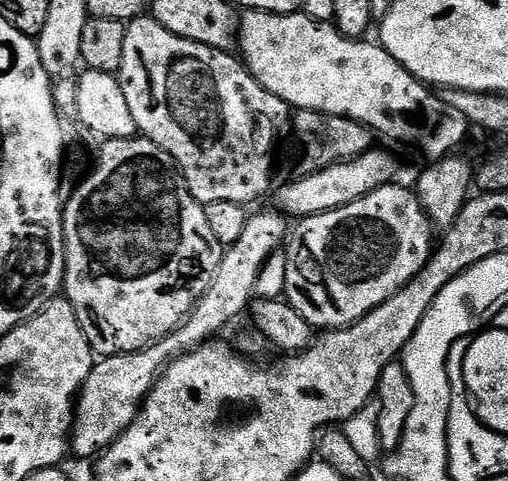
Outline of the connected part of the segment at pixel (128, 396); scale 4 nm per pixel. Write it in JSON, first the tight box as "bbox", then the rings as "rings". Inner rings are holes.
{"bbox":[69,208,289,459],"rings":[[[272,208],[272,210],[263,210],[260,214],[252,213],[250,217],[247,219],[247,223],[245,224],[245,232],[241,232],[241,240],[237,240],[237,244],[233,244],[232,246],[226,247],[223,252],[223,259],[221,260],[221,264],[217,268],[217,272],[213,276],[213,280],[209,284],[209,288],[205,292],[205,296],[191,309],[190,314],[187,315],[185,321],[179,325],[179,327],[172,332],[171,334],[167,334],[164,338],[159,339],[159,341],[152,344],[152,346],[146,346],[143,350],[138,350],[137,352],[133,352],[132,354],[114,354],[112,358],[103,358],[102,360],[96,361],[95,367],[91,369],[89,372],[89,376],[85,380],[85,384],[79,389],[79,397],[75,399],[75,412],[73,415],[73,421],[71,423],[71,433],[69,435],[69,450],[72,455],[76,454],[79,458],[91,458],[94,459],[96,456],[103,453],[107,447],[112,446],[114,442],[119,439],[120,435],[127,430],[129,424],[132,423],[132,420],[139,414],[139,408],[143,405],[143,401],[147,398],[148,392],[155,387],[155,381],[159,378],[159,375],[162,374],[163,369],[170,363],[174,358],[180,358],[181,355],[189,353],[191,350],[196,350],[197,347],[202,346],[204,342],[212,341],[216,336],[222,335],[219,334],[223,329],[226,328],[227,325],[230,324],[231,321],[234,320],[235,317],[238,316],[239,313],[246,311],[248,307],[250,307],[253,301],[253,295],[255,293],[255,285],[257,284],[258,274],[262,270],[262,266],[266,264],[272,254],[276,253],[284,245],[285,239],[289,234],[289,226],[287,230],[287,222],[288,219],[284,217],[282,213],[278,209]]]}

